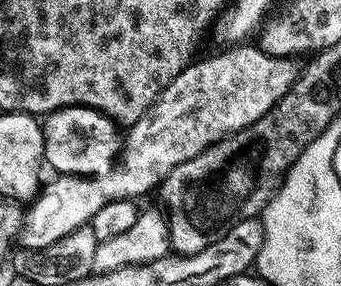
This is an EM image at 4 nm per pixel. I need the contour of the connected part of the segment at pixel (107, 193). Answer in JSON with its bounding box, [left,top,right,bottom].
[19,44,299,249]

